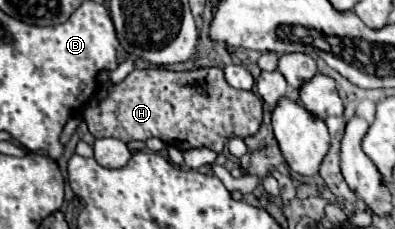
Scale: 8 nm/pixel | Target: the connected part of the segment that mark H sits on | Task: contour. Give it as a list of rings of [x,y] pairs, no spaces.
[[[148,67],[134,69],[122,83],[112,85],[106,101],[84,111],[84,121],[96,139],[114,137],[130,143],[158,137],[180,151],[208,147],[220,153],[228,137],[248,137],[258,131],[262,101],[252,91],[230,87],[222,69],[216,67],[182,73]]]

